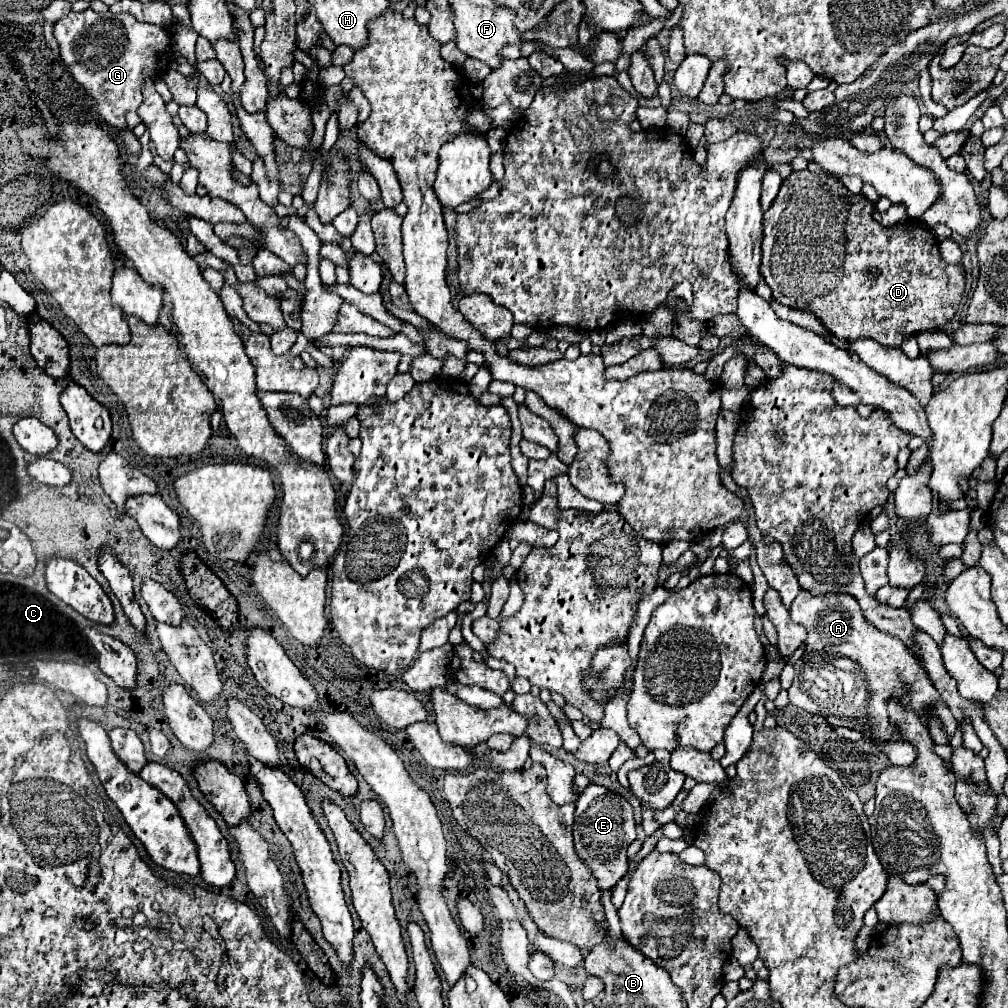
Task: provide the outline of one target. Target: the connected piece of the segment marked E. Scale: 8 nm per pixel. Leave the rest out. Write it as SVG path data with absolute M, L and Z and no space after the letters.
M588 784L576 800L574 848L578 856L590 866L594 878L598 880L600 890L612 890L612 886L620 880L620 876L628 872L626 848L634 838L636 838L636 824L630 802L624 796L600 784Z

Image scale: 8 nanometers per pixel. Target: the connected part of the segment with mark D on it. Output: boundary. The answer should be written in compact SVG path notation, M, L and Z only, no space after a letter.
M802 170L802 172L792 172L788 178L784 178L780 192L776 196L776 200L772 202L772 206L764 212L764 240L762 240L762 264L760 264L760 274L764 276L764 280L768 282L768 286L772 288L772 296L776 302L788 306L788 308L798 308L798 310L806 310L812 312L824 326L828 332L832 332L834 336L842 338L842 340L856 340L856 338L872 338L882 346L890 346L896 348L902 344L904 336L914 336L918 332L926 332L926 330L946 330L946 326L950 324L950 320L954 318L962 292L964 292L964 270L962 266L956 264L948 264L940 258L940 250L938 250L938 240L934 238L932 230L928 226L924 226L920 220L906 220L894 226L882 226L880 222L876 222L874 218L874 210L876 204L870 202L866 196L862 194L852 194L848 192L848 188L844 188L834 176L830 174L814 174L810 170Z

